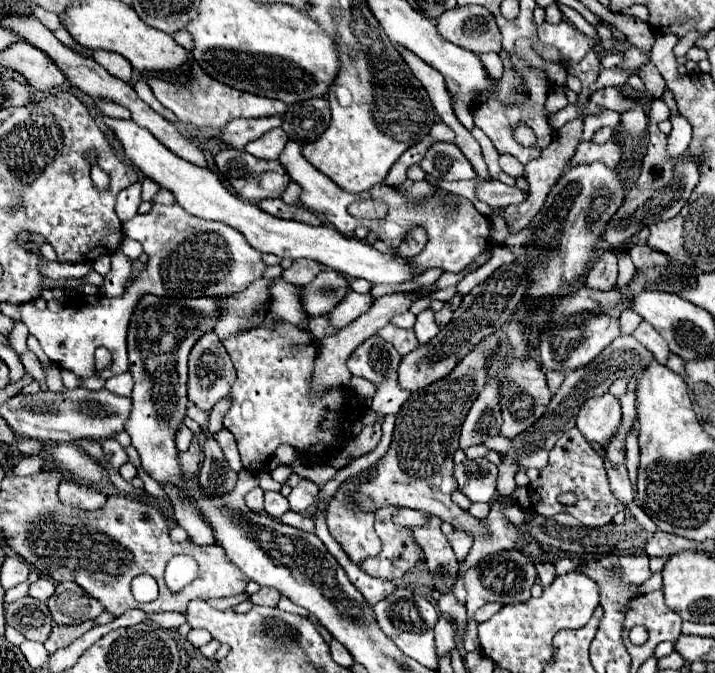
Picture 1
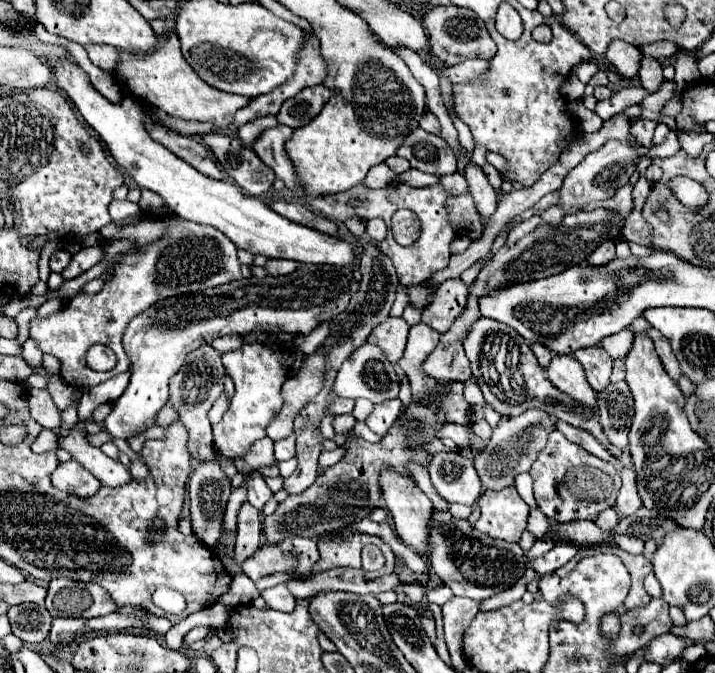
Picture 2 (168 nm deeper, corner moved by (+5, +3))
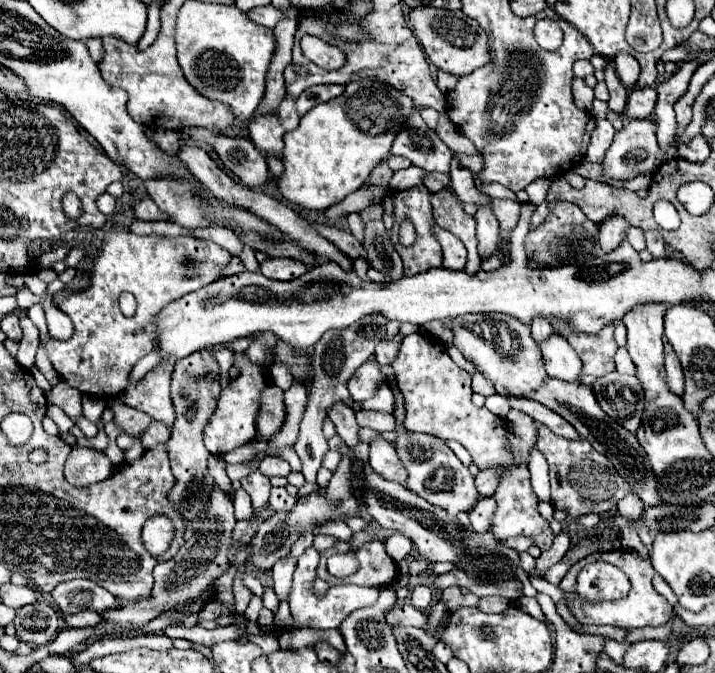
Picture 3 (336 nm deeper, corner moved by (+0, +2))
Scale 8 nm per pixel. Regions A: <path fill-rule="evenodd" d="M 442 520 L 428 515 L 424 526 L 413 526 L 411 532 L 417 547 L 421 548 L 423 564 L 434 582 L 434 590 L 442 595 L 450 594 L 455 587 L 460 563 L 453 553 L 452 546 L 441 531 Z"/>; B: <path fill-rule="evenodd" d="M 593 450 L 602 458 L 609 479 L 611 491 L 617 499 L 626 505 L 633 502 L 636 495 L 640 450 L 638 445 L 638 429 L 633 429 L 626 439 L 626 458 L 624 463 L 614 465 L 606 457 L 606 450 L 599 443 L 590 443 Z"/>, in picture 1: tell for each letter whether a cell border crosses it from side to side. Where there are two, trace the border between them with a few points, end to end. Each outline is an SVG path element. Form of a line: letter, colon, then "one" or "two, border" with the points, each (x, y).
A: one
B: two, border (624, 462), (629, 482), (634, 489)

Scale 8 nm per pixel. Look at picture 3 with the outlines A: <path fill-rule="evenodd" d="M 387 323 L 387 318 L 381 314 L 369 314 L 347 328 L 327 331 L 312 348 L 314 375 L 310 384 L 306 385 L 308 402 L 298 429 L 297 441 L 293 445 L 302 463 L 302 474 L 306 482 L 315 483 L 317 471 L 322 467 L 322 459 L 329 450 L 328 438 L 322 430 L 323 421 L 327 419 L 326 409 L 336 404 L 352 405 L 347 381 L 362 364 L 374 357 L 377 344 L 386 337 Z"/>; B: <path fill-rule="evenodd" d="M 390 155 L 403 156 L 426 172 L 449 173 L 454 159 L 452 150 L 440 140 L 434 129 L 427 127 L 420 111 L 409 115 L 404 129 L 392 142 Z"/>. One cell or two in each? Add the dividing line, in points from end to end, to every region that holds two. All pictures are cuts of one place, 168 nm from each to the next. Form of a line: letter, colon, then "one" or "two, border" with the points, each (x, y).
A: one
B: one

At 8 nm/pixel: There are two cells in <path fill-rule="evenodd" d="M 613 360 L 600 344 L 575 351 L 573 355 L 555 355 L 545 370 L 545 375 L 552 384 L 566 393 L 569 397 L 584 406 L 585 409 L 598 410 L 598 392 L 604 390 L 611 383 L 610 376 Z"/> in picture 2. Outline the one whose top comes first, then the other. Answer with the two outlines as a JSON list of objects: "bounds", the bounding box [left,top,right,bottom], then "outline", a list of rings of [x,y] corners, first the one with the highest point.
[{"bounds":[573,344,613,392],"outline":[[[600,344],[573,353],[580,366],[584,368],[588,384],[596,392],[604,390],[611,383],[610,376],[613,369],[613,360]]]},{"bounds":[545,355,598,410],"outline":[[[555,355],[545,370],[552,384],[585,409],[598,410],[598,392],[588,384],[585,371],[573,355]]]}]

